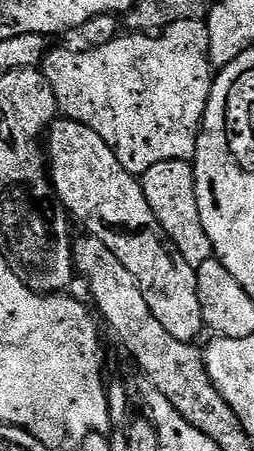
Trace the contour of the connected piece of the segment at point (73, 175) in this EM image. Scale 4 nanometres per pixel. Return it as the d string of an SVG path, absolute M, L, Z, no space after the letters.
M56 119L45 136L45 160L49 165L49 179L55 197L67 211L68 217L75 222L80 220L90 235L113 250L117 262L121 262L121 266L133 274L153 318L157 318L157 322L161 322L161 326L165 326L165 331L173 334L173 338L186 344L198 341L198 336L205 332L205 325L201 314L201 298L197 298L196 268L189 266L189 262L177 254L177 246L173 246L165 230L161 230L161 222L153 218L153 210L149 210L149 202L145 202L142 183L129 174L121 162L117 162L117 154L107 145L105 138L101 138L97 130L89 130L89 126L76 120Z

